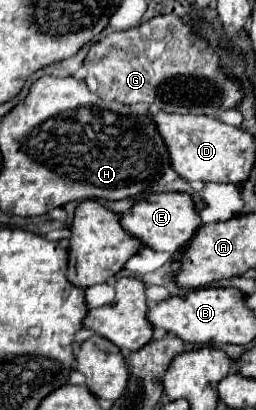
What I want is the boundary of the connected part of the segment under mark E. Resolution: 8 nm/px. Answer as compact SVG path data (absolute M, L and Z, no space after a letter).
M147 193L133 203L129 213L121 215L119 223L129 235L139 239L143 246L167 253L177 253L201 225L197 211L193 209L193 201L187 193Z

